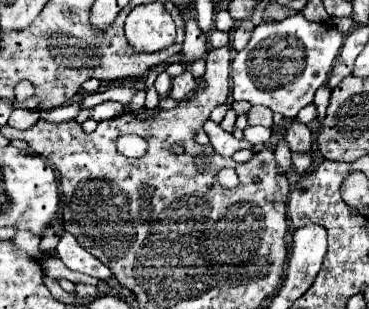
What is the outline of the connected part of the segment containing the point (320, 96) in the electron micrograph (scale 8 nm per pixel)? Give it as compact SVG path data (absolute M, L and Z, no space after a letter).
M321 85L321 87L317 89L317 93L315 93L315 99L313 99L313 103L315 103L315 107L317 107L317 120L320 126L323 124L323 119L325 119L327 105L329 105L329 95L331 95L329 85Z

